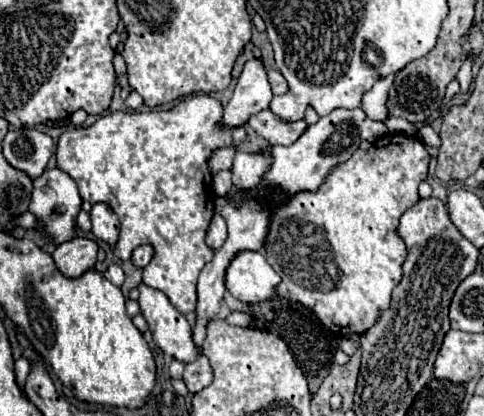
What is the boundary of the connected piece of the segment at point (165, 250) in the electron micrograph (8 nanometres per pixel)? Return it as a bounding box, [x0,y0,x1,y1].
[56,94,232,312]

